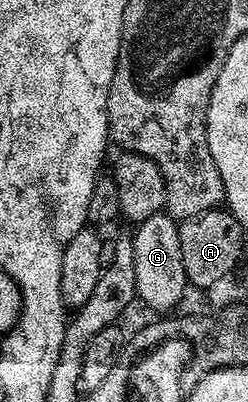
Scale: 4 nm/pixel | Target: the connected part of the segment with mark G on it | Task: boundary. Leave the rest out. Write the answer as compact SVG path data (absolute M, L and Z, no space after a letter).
M165 212L153 214L140 222L132 234L135 257L138 298L156 314L168 314L176 307L188 288L184 272L183 256L180 255L179 225Z

